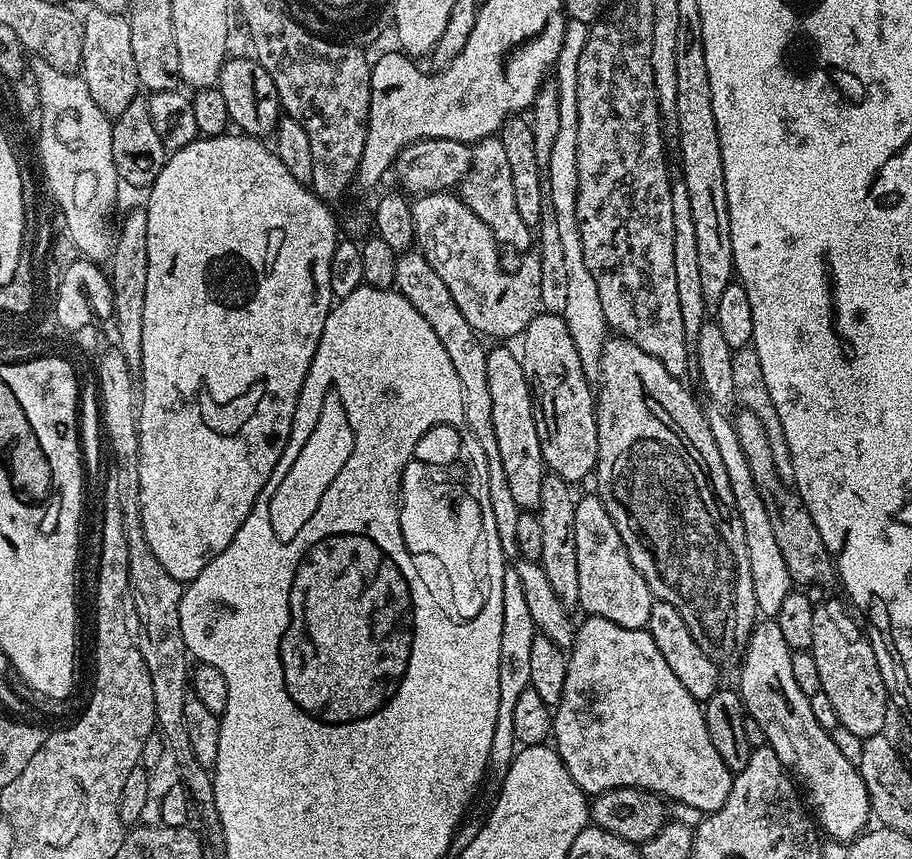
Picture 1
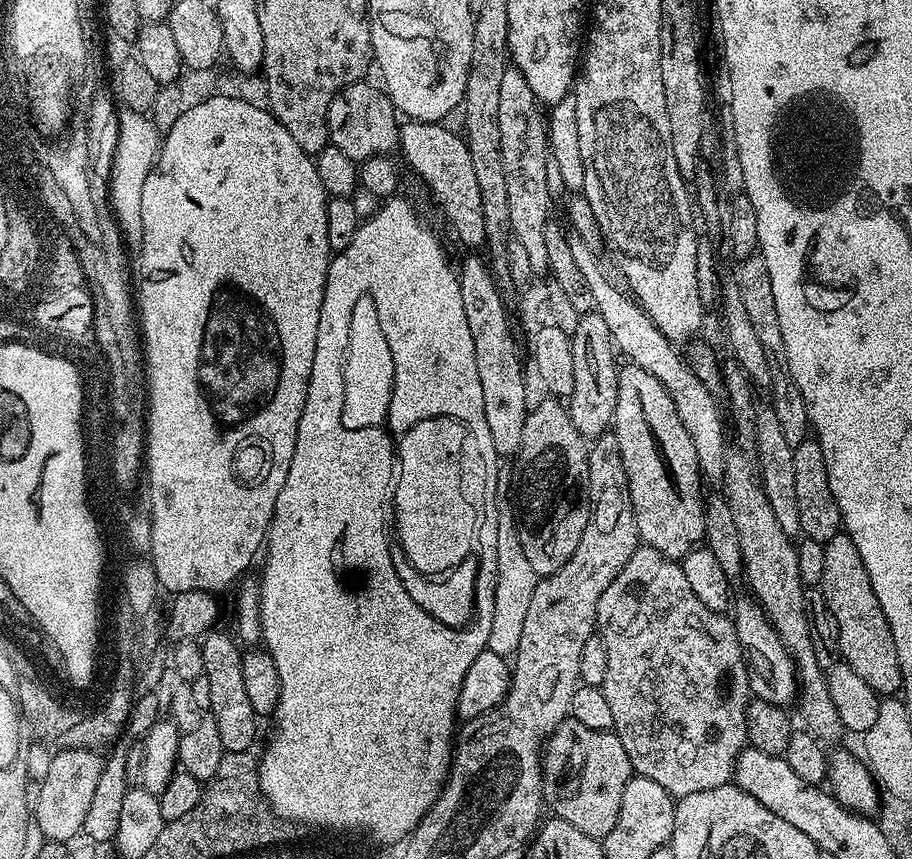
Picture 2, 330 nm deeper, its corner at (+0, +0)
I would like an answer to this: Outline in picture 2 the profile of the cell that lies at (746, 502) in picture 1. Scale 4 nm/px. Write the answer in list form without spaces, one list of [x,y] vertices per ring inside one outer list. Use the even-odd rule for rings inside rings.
[[[574,231],[568,232],[568,241],[574,262],[578,265],[578,271],[581,272],[582,278],[586,278],[586,286],[590,286],[590,294],[594,294],[595,311],[599,312],[600,317],[606,321],[617,353],[625,361],[642,366],[642,370],[654,374],[658,382],[666,386],[666,394],[674,398],[674,410],[678,410],[678,416],[686,426],[686,434],[690,434],[694,442],[701,473],[709,481],[710,479],[716,482],[723,481],[728,453],[726,420],[725,417],[724,420],[720,417],[720,408],[716,405],[717,397],[710,390],[706,390],[702,382],[698,382],[698,374],[694,374],[681,349],[673,341],[668,340],[666,334],[662,334],[662,330],[658,330],[658,326],[646,314],[646,310],[641,308],[619,283],[612,284],[611,278],[604,273],[604,268],[600,265],[598,252],[590,250],[590,247],[586,246]]]

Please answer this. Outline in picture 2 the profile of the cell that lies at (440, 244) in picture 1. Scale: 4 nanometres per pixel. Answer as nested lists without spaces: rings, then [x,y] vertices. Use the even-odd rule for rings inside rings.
[[[369,82],[348,84],[330,102],[328,107],[328,139],[338,146],[346,158],[354,161],[371,156],[388,156],[400,147],[400,125],[398,113],[387,92]]]

